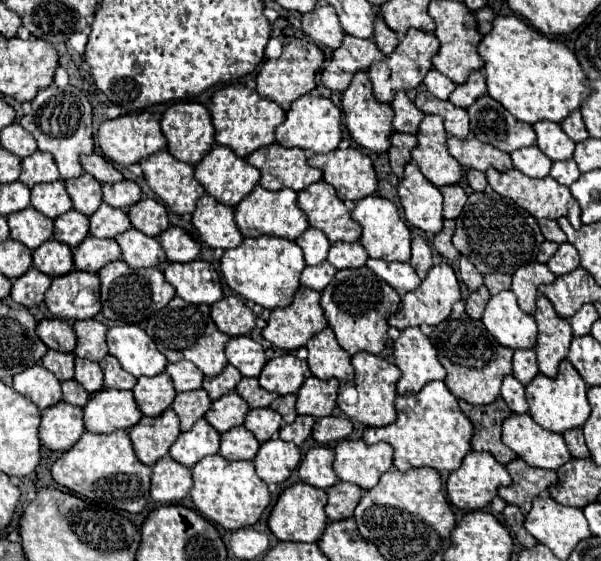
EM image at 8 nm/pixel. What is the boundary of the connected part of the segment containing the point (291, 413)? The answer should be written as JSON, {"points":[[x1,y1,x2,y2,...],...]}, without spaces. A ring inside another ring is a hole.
{"points":[[285,394,285,396,279,396,279,398,271,404,271,408,283,416,283,424,291,424,291,422,297,418,295,400,297,400,295,394]]}

